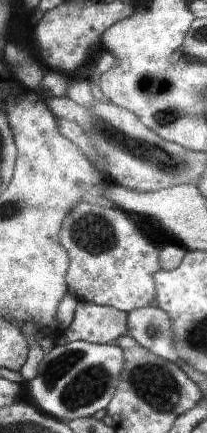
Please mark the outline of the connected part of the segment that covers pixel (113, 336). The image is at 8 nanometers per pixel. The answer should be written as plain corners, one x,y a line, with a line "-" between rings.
79,301
72,323
67,330
59,331
59,337
64,337
67,342
82,340
93,344
113,344
120,336
128,336
127,315
128,313
117,310
112,306

